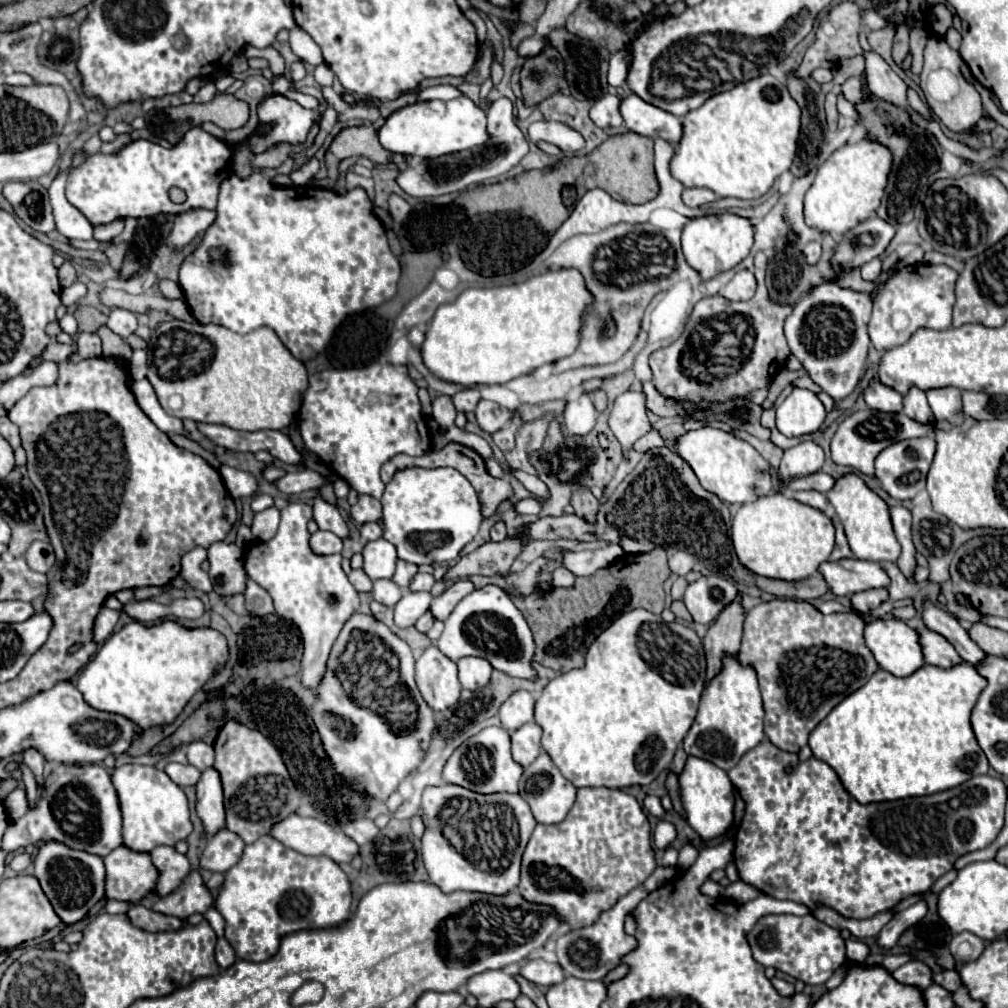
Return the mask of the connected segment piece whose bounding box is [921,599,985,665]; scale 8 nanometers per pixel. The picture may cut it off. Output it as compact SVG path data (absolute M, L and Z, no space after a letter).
M925 599L921 615L923 615L925 627L929 631L935 631L935 633L943 635L959 651L963 661L969 661L969 663L975 665L979 659L983 659L985 653L969 639L967 631L959 625L959 621L951 613L947 613L941 607L937 607L933 601Z

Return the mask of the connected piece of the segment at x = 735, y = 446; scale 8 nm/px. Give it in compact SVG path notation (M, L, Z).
M705 427L699 431L689 431L679 437L677 451L693 467L701 485L725 503L743 505L773 493L769 463L747 441L737 439L721 429Z

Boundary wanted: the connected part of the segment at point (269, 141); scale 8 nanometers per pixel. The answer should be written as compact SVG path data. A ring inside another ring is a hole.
M267 95L257 105L259 125L271 127L263 133L251 135L249 145L253 153L265 153L273 145L289 143L301 145L307 139L313 123L321 121L321 113L301 107L297 101L291 101L283 95Z

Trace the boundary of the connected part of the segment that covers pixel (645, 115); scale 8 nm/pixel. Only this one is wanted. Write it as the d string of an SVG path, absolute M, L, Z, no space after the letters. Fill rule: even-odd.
M629 95L627 99L621 101L621 115L625 125L643 137L649 139L665 139L673 147L679 145L681 135L683 135L683 125L681 119L645 103L637 95Z

